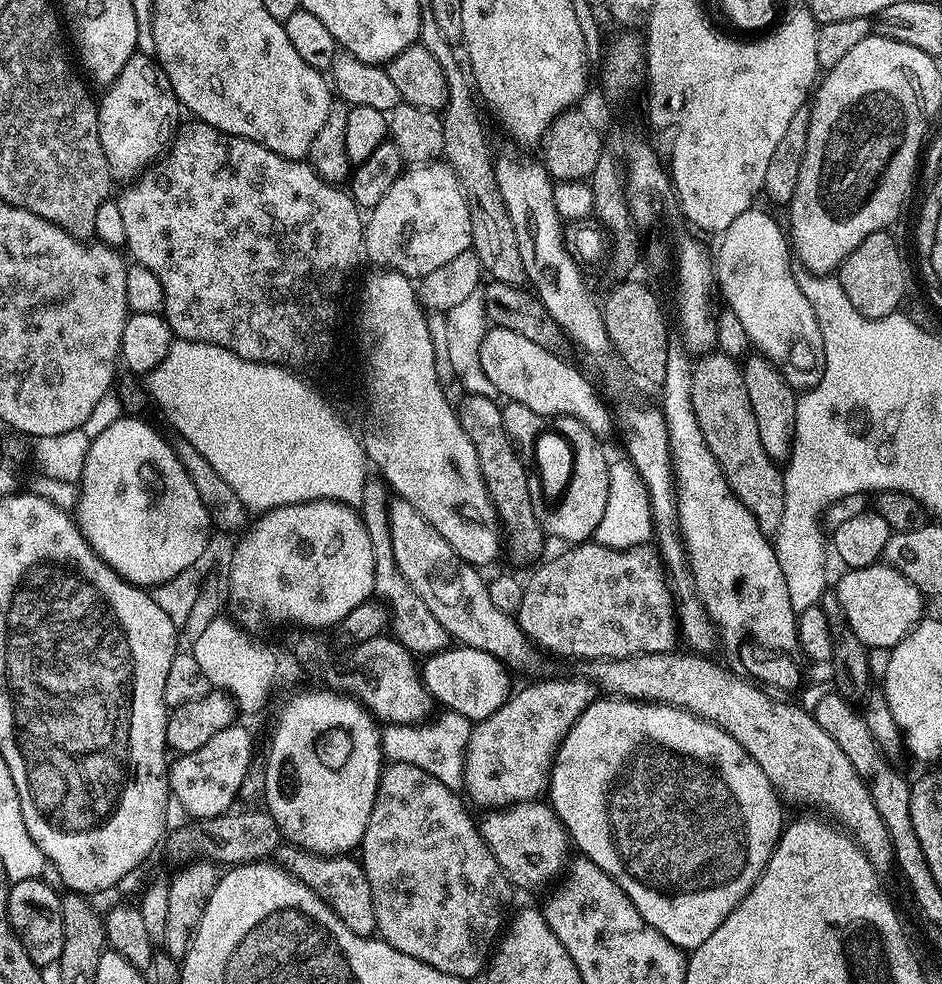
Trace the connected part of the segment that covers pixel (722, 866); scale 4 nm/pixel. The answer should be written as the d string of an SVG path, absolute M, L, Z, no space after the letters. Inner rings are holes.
M598 698L574 722L570 734L560 743L556 751L556 759L552 762L552 775L550 777L550 807L557 818L564 823L564 830L568 833L571 843L581 848L583 855L593 860L606 874L610 874L618 882L620 889L634 902L638 914L646 918L654 930L658 930L674 946L691 950L702 946L722 922L746 898L746 894L754 886L754 882L764 873L764 868L772 856L776 844L780 841L780 833L786 827L784 820L785 805L782 803L770 778L762 774L762 766L742 750L726 730L719 728L711 720L703 720L685 708L672 708L668 704L654 704L638 700L623 698Z

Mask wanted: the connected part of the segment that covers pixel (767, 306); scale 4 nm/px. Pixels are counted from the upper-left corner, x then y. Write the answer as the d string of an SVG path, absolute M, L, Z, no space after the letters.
M759 206L748 208L719 237L720 249L714 252L714 267L719 295L724 295L727 311L738 314L746 334L750 334L752 348L764 356L797 390L807 390L820 381L824 372L824 333L818 326L818 318L814 318L814 310L810 310L810 302L806 302L806 294L796 281L797 273L792 272L794 260L790 255L790 240L785 229L768 212Z

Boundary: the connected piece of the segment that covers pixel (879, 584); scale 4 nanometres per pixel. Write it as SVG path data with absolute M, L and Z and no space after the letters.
M877 562L865 568L849 568L841 573L834 591L842 606L842 614L846 614L850 630L858 634L860 641L869 650L891 650L925 615L925 597L889 564Z

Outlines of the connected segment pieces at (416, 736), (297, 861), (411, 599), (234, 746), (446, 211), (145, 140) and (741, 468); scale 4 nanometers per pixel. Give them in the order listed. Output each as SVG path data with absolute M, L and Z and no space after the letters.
M445 711L442 714L438 722L385 725L381 729L381 753L393 763L416 765L448 788L456 790L463 785L465 746L472 722L457 712Z
M281 843L274 853L274 860L279 867L288 872L302 886L314 890L330 910L354 934L359 936L372 936L376 932L376 919L374 918L374 898L370 894L370 882L366 879L366 870L359 859L351 855L320 856L316 852L308 852L304 848L297 848L295 844Z
M383 479L365 480L362 502L358 511L366 526L366 534L370 534L370 542L374 546L375 595L382 601L390 617L390 632L394 639L402 646L406 646L409 652L427 658L449 647L450 637L448 631L442 626L442 622L438 622L438 618L434 618L434 614L426 610L426 602L422 602L418 594L414 594L410 582L402 578L402 570L398 570L398 562L394 562L394 550L390 542L390 526L388 525L389 507L390 492Z
M232 724L226 730L214 734L206 746L198 746L193 752L179 753L171 761L168 770L168 787L173 801L180 803L185 817L193 821L221 816L229 811L248 776L252 764L252 736L242 726Z
M444 162L405 167L364 220L364 256L372 259L377 269L401 272L409 278L430 274L471 246L470 210L454 170Z
M137 54L128 59L118 78L114 78L103 92L104 97L98 100L98 138L102 142L106 162L117 181L139 177L145 168L159 161L181 127L180 99L174 94L174 86L170 86L170 78L166 78L166 70L162 70L162 66L148 54Z
M718 350L697 359L692 369L690 398L694 402L694 414L698 418L698 426L702 426L702 438L706 438L706 446L710 446L710 454L714 454L730 490L747 506L750 514L754 514L758 526L765 534L775 533L778 522L782 522L784 473L762 446L758 425L754 423L754 409L750 407L750 397L746 395L743 367Z

